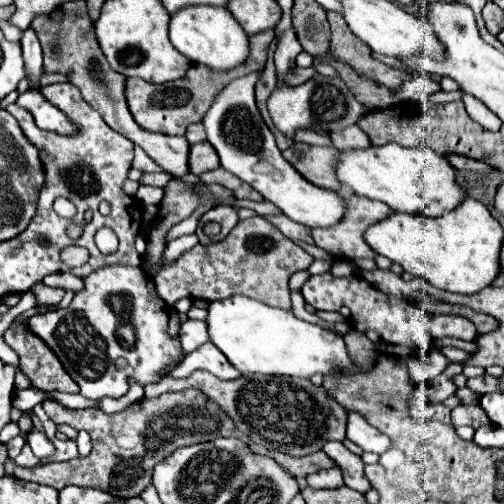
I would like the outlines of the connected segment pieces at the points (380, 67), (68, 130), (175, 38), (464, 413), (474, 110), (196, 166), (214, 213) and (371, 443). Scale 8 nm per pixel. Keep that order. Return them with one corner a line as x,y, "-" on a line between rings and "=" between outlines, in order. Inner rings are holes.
328,11
328,23
332,29
332,55
352,65
360,75
392,89
398,89
400,83
412,77
406,71
388,67
382,61
374,59
368,45
364,45
356,35
352,35
344,21
338,19
338,15
334,15
332,11
=
40,89
22,93
16,103
24,105
24,109
28,109
34,115
36,125
44,131
52,131
52,133
60,133
60,135
78,133
78,127
72,119
64,117
64,113
60,109
56,109
52,103
48,103
48,101
44,101
44,97
40,97
=
188,5
170,17
170,41
172,45
194,63
204,63
212,69
232,69
248,57
248,35
234,21
226,7
212,5
=
458,405
452,409
452,425
458,427
458,425
470,425
474,429
478,429
480,425
486,425
488,419
486,419
486,413
478,409
478,405
=
464,93
464,105
466,105
468,115
470,115
476,123
480,123
482,127
486,127
486,129
490,129
490,131
500,129
500,123
502,123
502,121
500,121
494,113
490,113
488,109
484,109
484,105
480,105
480,101
474,101
472,95
466,95
466,93
=
208,143
190,145
190,155
188,155
188,169
190,169
190,173
200,175
200,173
216,169
218,165
220,165
220,161
218,161
216,151
212,149
212,145
208,145
=
220,205
220,207
214,207
212,211
208,211
208,213
200,219
198,229
196,229
196,235
198,235
200,243
218,243
218,241
222,241
222,239
236,227
238,221
240,221
240,219
238,219
238,211
236,211
234,207
230,207
230,205
-
210,221
214,221
214,223
220,225
220,233
218,233
218,235
212,235
212,237
210,237
210,235
204,233
204,225
210,223
=
350,411
348,413
348,439
354,441
356,445
360,445
364,451
372,451
372,453
384,453
392,447
392,441
380,433
378,429
374,429
364,417
360,417
360,413

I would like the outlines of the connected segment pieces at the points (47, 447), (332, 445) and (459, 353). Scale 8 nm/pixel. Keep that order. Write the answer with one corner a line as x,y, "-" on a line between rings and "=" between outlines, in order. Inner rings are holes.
32,429
28,435
26,435
26,441
30,445
30,449
34,451
34,455
44,461
46,457
52,455
52,449
54,445
48,441
48,437
44,435
44,431
38,431
38,429
=
340,441
324,443
322,451
342,469
346,487
350,487
354,491
360,491
360,493
370,491
370,481
364,475
364,461
358,455
350,453
=
453,347
442,348
441,353
452,362
462,362
470,358
472,355
470,352

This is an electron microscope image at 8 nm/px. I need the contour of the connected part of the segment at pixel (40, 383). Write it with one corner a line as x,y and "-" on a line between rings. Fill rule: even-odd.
26,319
12,323
4,333
4,339
18,353
20,369
30,379
32,387
40,391
78,393
78,385
66,373
56,353
52,353
52,349
28,329

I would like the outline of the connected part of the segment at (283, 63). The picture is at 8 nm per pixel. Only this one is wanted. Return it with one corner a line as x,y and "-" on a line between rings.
292,27
278,37
278,47
274,51
274,61
276,61
276,69
278,69
278,85
284,85
284,81
282,81
284,73
288,73
288,69
294,67
294,59
300,51
302,51
302,47
300,47
300,41
296,39
296,31

